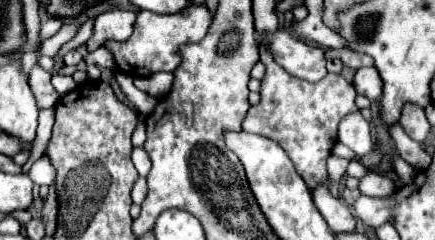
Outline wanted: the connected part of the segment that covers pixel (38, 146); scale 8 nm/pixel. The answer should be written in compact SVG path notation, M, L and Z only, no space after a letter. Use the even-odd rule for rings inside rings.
M49 108L49 110L39 110L37 138L35 138L35 142L33 142L33 148L31 148L29 160L23 165L23 174L28 174L33 162L35 162L39 156L43 156L45 146L49 144L49 138L51 138L53 118L55 118L55 108Z

